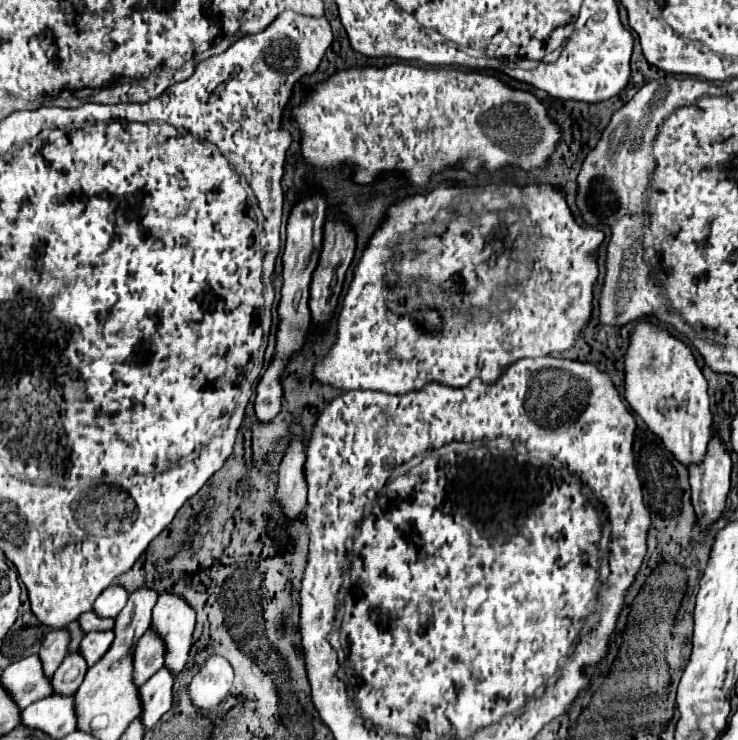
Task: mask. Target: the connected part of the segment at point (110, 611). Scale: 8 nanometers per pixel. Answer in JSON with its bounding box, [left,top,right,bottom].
[93,585,129,619]

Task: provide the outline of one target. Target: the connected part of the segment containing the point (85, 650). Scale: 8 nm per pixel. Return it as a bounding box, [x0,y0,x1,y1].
[79,631,113,665]

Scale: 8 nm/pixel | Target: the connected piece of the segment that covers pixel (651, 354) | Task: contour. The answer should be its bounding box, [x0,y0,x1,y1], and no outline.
[625,323,713,465]

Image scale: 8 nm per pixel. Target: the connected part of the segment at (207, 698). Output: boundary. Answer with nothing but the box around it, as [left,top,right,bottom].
[189,655,233,711]

